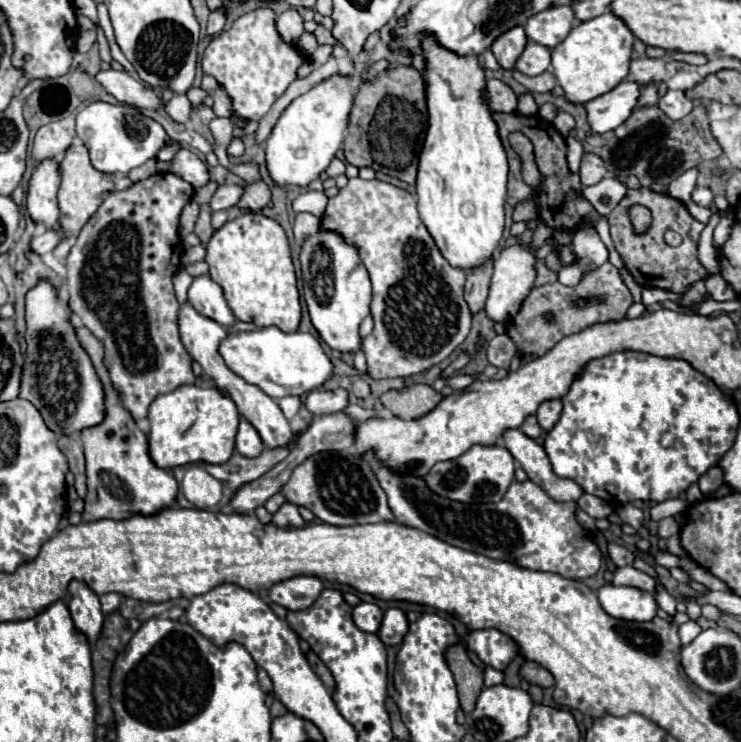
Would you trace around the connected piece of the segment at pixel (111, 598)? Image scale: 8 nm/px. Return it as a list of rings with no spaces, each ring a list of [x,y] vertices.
[[[102,594],[100,596],[100,604],[102,604],[102,612],[104,614],[110,614],[110,612],[114,612],[118,606],[120,606],[120,600],[122,600],[122,596],[120,594]]]

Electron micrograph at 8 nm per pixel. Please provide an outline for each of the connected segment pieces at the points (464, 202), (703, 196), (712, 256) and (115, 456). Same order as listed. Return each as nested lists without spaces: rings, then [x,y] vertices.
[[[426,42],[428,134],[420,152],[418,212],[450,266],[472,270],[494,256],[504,232],[508,160],[490,108],[482,102],[484,68],[476,58],[458,58]]]
[[[698,186],[698,188],[694,190],[694,194],[692,194],[692,200],[694,200],[698,206],[710,208],[710,206],[714,204],[714,194],[712,194],[712,190],[706,188],[706,186]]]
[[[722,212],[713,213],[698,240],[698,258],[709,274],[720,272],[720,254],[712,244],[713,231],[722,217]]]
[[[84,326],[78,328],[78,338],[82,338],[82,346],[90,354],[98,376],[102,378],[106,392],[106,418],[100,426],[82,430],[80,440],[84,444],[86,456],[86,498],[84,498],[84,522],[96,522],[102,518],[110,520],[126,520],[136,514],[154,516],[164,508],[172,508],[176,504],[178,482],[174,476],[162,468],[158,468],[148,454],[148,438],[136,426],[132,414],[124,408],[120,392],[112,386],[108,368],[104,366],[104,346],[102,342],[90,334]]]

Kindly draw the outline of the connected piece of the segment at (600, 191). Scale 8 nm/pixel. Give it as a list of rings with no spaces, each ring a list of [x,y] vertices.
[[[606,176],[602,182],[598,182],[594,186],[582,186],[580,194],[594,206],[594,210],[600,216],[605,218],[614,210],[614,206],[624,198],[626,190],[628,188],[618,178]]]

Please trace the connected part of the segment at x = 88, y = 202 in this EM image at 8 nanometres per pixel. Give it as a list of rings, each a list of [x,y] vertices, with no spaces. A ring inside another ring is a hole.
[[[74,142],[68,150],[66,156],[60,164],[60,190],[58,190],[58,206],[60,206],[60,226],[70,232],[70,234],[78,234],[78,230],[82,230],[82,226],[88,222],[88,218],[98,210],[98,206],[102,204],[102,200],[106,198],[106,194],[114,192],[114,190],[126,190],[132,186],[132,180],[124,174],[104,174],[98,172],[88,158],[88,148],[82,142]]]

